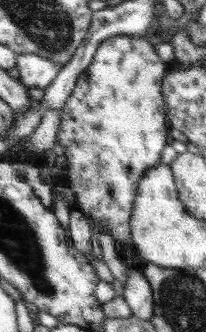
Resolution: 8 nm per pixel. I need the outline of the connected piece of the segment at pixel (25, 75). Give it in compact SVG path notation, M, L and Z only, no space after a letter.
M24 53L18 57L18 80L26 88L42 88L52 84L61 72L62 65L53 59L44 58L42 55Z

